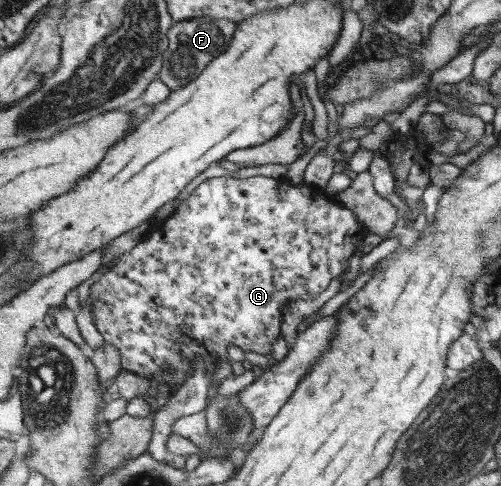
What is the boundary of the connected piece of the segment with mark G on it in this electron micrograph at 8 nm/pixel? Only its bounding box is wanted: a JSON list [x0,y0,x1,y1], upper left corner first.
[90,175,369,387]

